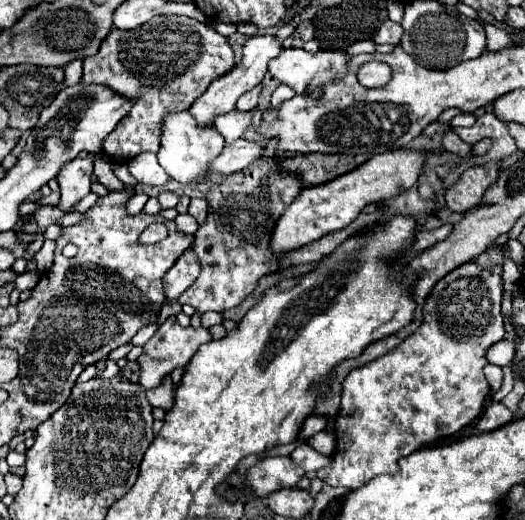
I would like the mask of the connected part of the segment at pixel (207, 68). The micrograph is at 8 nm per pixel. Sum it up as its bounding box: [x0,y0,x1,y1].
[80,17,234,163]

